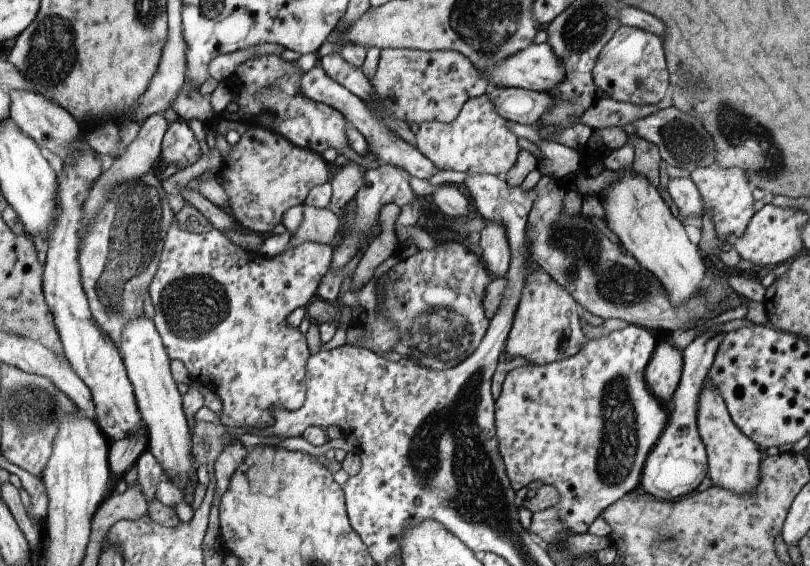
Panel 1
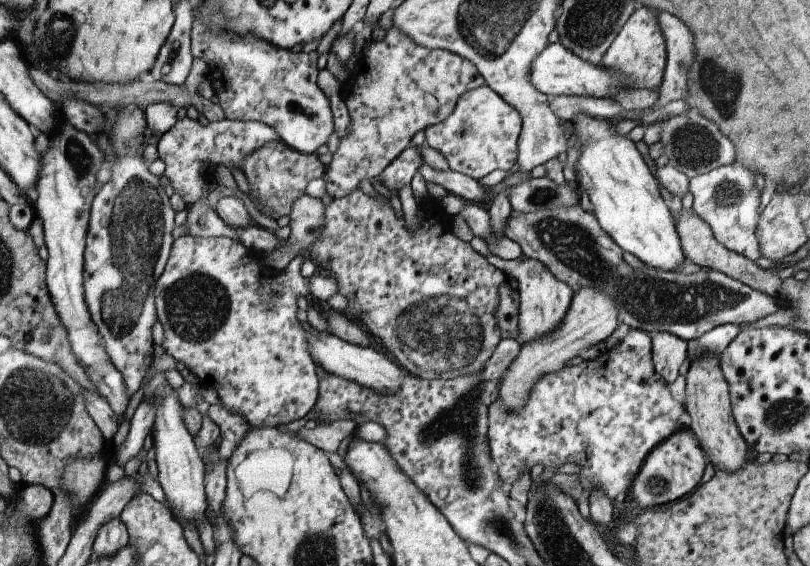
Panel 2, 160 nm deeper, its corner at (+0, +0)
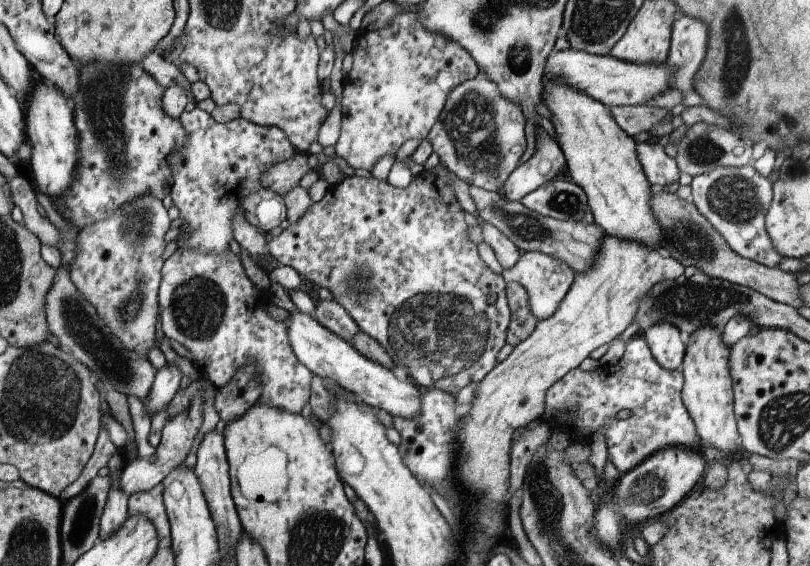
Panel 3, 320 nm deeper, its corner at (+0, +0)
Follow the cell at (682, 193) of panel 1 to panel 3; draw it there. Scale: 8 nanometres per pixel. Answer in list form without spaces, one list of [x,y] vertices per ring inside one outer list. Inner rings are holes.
[[[648,140],[638,141],[636,152],[651,185],[660,184],[660,186],[664,186],[664,184],[678,180],[679,168],[676,159],[668,156],[662,145]]]

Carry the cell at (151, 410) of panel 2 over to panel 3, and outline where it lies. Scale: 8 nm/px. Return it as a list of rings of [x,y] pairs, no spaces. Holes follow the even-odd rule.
[[[166,363],[157,370],[150,394],[145,398],[145,409],[152,416],[168,406],[181,386],[183,374],[176,363]]]

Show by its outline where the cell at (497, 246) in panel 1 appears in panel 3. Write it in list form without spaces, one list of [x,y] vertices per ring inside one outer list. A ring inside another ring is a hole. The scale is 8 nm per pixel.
[[[540,128],[536,136],[534,154],[510,174],[502,188],[503,196],[509,201],[521,201],[539,185],[562,177],[566,171],[566,163],[557,141]]]

